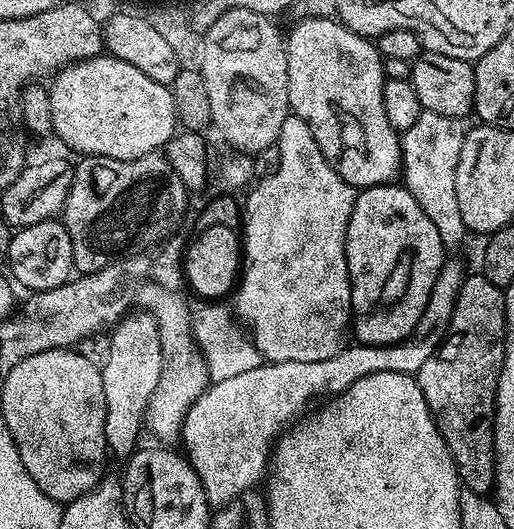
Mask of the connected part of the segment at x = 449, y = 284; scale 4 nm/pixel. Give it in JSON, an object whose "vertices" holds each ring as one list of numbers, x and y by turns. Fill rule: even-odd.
{"vertices":[[451,260,444,261,429,292,425,312,421,312,421,320,417,320,417,328,413,328,413,332,405,340,388,346,347,344,337,352,337,356,333,356,329,360,264,361,261,366,250,369,249,372,238,373,229,380,211,382,187,410,181,429,181,443,183,442,184,446,182,449,185,451,186,459,200,478,208,503,212,507,222,508,229,502,242,499,244,497,242,494,246,490,251,490,258,482,260,485,264,481,269,470,269,459,275,439,308,409,307,402,313,401,314,398,330,400,357,380,361,380,373,372,401,372,402,374,418,375,421,364,425,364,425,360,429,360,429,356,435,354,435,351,439,349,439,343,443,341,447,325,450,324,453,316,457,292,461,288,464,277,465,269,463,270,461,263,451,262]]}

